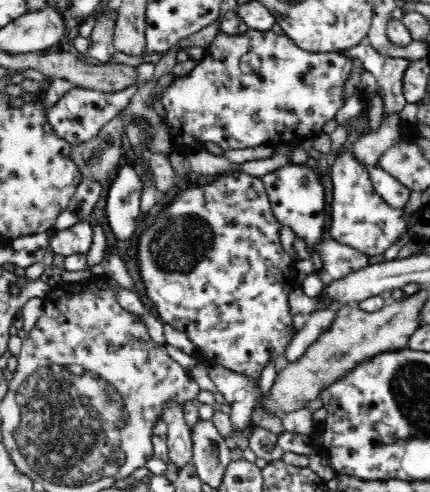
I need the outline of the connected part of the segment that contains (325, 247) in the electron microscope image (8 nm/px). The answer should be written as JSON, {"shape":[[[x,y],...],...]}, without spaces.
{"shape":[[[333,238],[319,240],[314,252],[322,261],[322,269],[329,281],[341,279],[351,273],[369,265],[369,255],[350,245],[343,245]]]}

